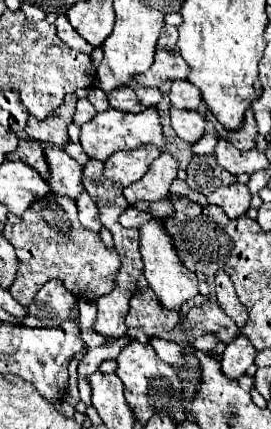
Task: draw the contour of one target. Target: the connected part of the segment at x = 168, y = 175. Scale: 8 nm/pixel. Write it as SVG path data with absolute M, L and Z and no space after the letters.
M163 151L151 165L149 171L133 185L123 189L123 195L129 205L135 201L159 201L169 195L169 185L177 179L179 161Z

